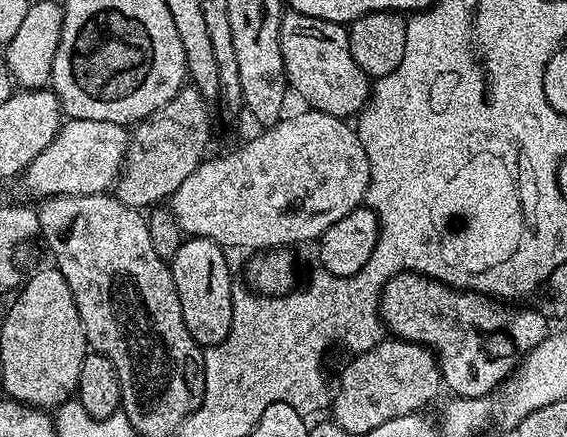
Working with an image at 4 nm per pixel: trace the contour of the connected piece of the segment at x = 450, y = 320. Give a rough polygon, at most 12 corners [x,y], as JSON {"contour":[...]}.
{"contour":[[395,275],[396,339],[434,352],[458,399],[491,395],[549,334],[535,310]]}

